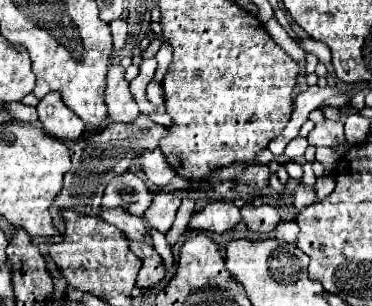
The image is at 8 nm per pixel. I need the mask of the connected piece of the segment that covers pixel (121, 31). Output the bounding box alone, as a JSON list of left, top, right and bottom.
[110,20,126,52]

